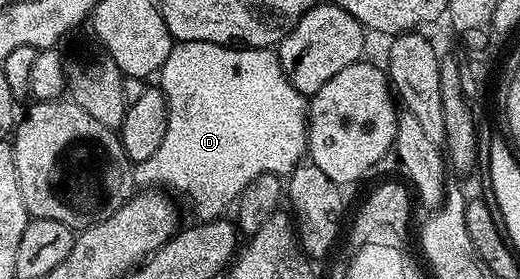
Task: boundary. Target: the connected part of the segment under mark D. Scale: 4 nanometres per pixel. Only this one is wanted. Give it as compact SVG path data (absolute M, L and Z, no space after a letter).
M183 41L175 44L168 55L160 70L161 77L160 88L166 96L164 139L150 158L133 166L132 172L139 186L157 187L167 194L187 193L194 200L195 218L221 218L225 214L222 212L237 202L240 187L247 181L265 173L289 175L307 152L308 101L286 78L273 48Z

